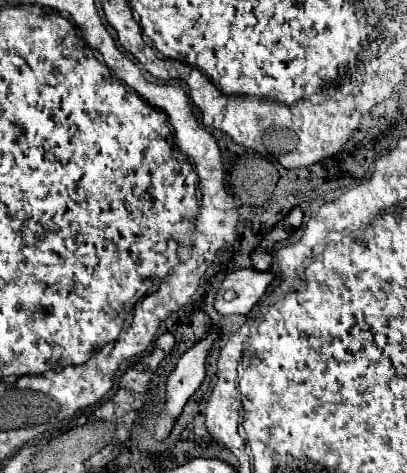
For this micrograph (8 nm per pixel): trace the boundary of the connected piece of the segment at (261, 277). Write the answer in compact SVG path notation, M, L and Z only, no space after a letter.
M255 268L235 270L227 274L219 286L215 294L215 310L221 316L249 314L249 310L265 294L271 282L273 282L271 272L259 272Z

